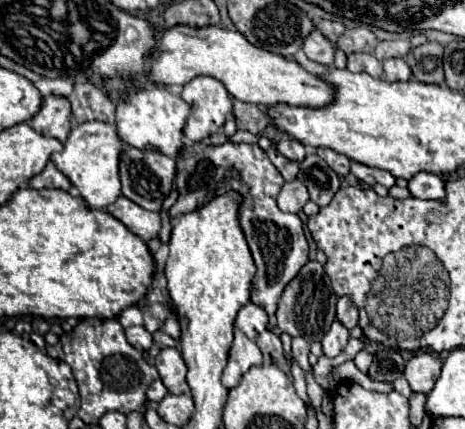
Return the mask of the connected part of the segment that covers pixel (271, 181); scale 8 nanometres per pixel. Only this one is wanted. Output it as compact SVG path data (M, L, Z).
M223 143L223 145L187 145L181 153L181 161L177 161L177 177L175 185L179 187L181 195L177 203L169 209L171 217L177 219L179 215L199 209L211 201L213 195L225 193L229 189L239 191L245 201L241 207L241 225L253 253L257 275L251 289L251 303L263 307L269 315L269 327L275 325L275 311L281 299L285 285L299 273L299 269L309 261L309 245L303 233L303 223L295 213L283 213L277 207L277 195L283 187L283 177L269 161L267 153L255 143Z

